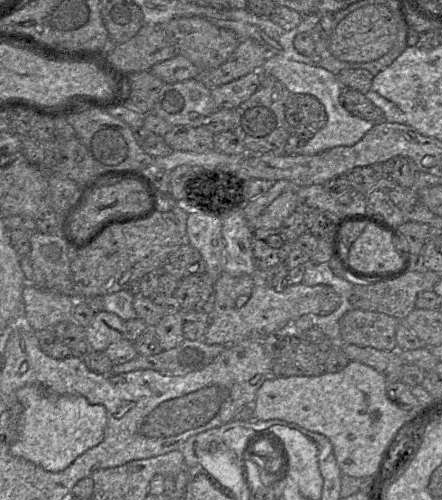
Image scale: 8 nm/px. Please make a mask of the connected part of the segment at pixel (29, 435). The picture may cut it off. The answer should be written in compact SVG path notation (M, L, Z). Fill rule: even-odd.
M27 384L16 392L22 405L17 424L17 439L10 452L49 472L60 472L77 457L98 445L104 438L107 410L90 404L83 396L52 394L36 384Z

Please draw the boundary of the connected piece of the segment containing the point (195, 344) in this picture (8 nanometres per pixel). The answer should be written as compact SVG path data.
M184 339L178 346L153 356L137 356L129 362L116 364L112 374L136 370L154 370L163 375L184 376L198 371L216 359L228 345L209 345L203 340Z

